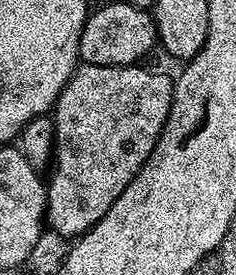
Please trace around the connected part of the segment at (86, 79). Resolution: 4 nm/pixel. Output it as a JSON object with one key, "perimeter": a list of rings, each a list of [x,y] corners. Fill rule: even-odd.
{"perimeter":[[[81,63],[66,82],[51,113],[54,129],[54,159],[50,165],[52,177],[46,180],[46,224],[60,236],[79,238],[90,231],[114,206],[118,194],[130,186],[140,167],[150,158],[172,105],[173,77],[134,64]]]}

